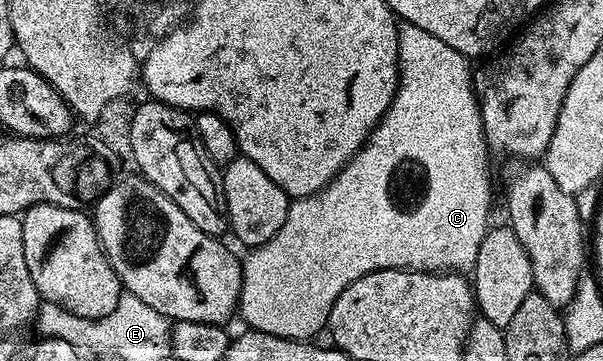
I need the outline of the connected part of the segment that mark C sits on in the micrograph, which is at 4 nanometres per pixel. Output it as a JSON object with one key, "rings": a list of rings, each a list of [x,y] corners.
{"rings":[[[401,23],[399,25],[400,33],[398,34],[398,58],[400,59],[400,80],[396,83],[396,93],[392,99],[391,106],[386,110],[386,114],[380,119],[376,129],[368,135],[368,139],[364,144],[352,155],[343,170],[330,181],[328,185],[320,192],[315,192],[312,196],[301,196],[293,199],[288,205],[288,213],[286,214],[286,222],[282,222],[282,230],[278,230],[278,234],[274,234],[274,238],[270,238],[270,242],[259,244],[257,248],[251,249],[247,253],[248,257],[243,257],[242,267],[240,269],[240,299],[238,301],[238,316],[245,320],[249,329],[257,332],[265,332],[271,336],[278,338],[286,338],[287,340],[299,340],[301,342],[311,341],[312,336],[316,336],[319,332],[325,331],[328,315],[332,309],[332,304],[338,298],[338,294],[342,294],[342,290],[346,290],[346,286],[350,286],[350,282],[354,282],[358,278],[362,278],[366,274],[370,274],[374,270],[386,270],[387,268],[406,268],[409,272],[438,272],[441,274],[464,274],[472,270],[475,266],[475,260],[478,258],[479,246],[490,227],[488,221],[488,211],[492,208],[492,180],[488,177],[488,156],[490,157],[490,149],[488,147],[488,140],[484,136],[484,123],[480,117],[480,105],[478,103],[478,92],[474,87],[474,72],[468,69],[470,64],[469,57],[458,54],[458,50],[454,50],[452,46],[446,46],[446,42],[442,42],[442,38],[434,38],[434,34],[426,34],[426,30],[421,30],[420,27],[413,24]]]}

